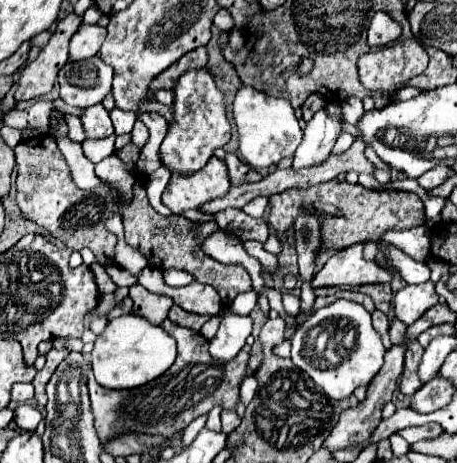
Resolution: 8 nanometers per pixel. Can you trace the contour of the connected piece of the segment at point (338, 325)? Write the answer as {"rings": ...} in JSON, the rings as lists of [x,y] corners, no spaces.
{"rings":[[[338,300],[316,310],[292,336],[292,362],[334,398],[348,398],[358,386],[368,386],[384,364],[384,346],[364,306]]]}

